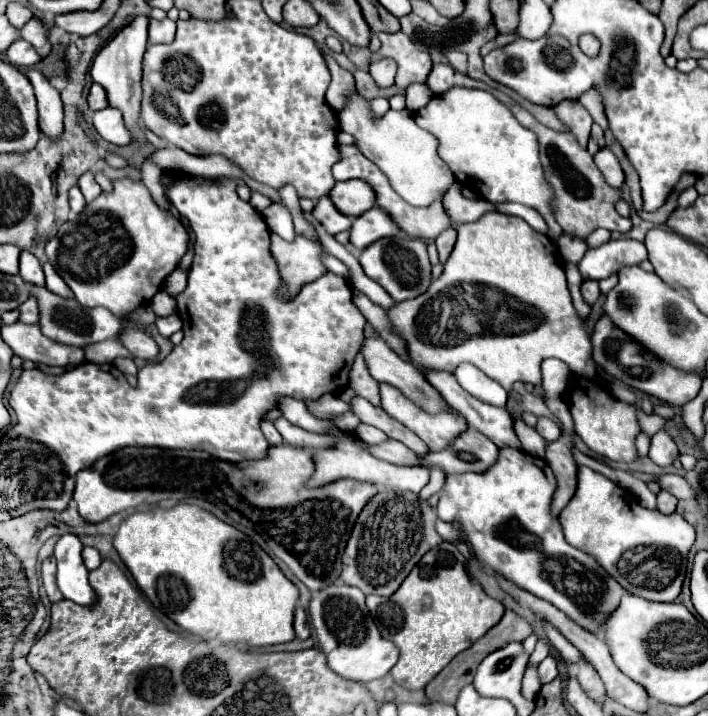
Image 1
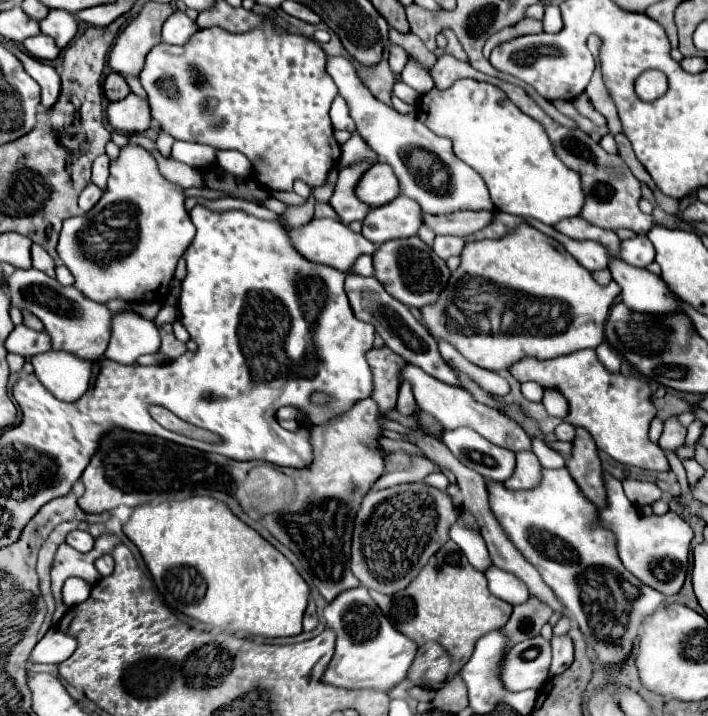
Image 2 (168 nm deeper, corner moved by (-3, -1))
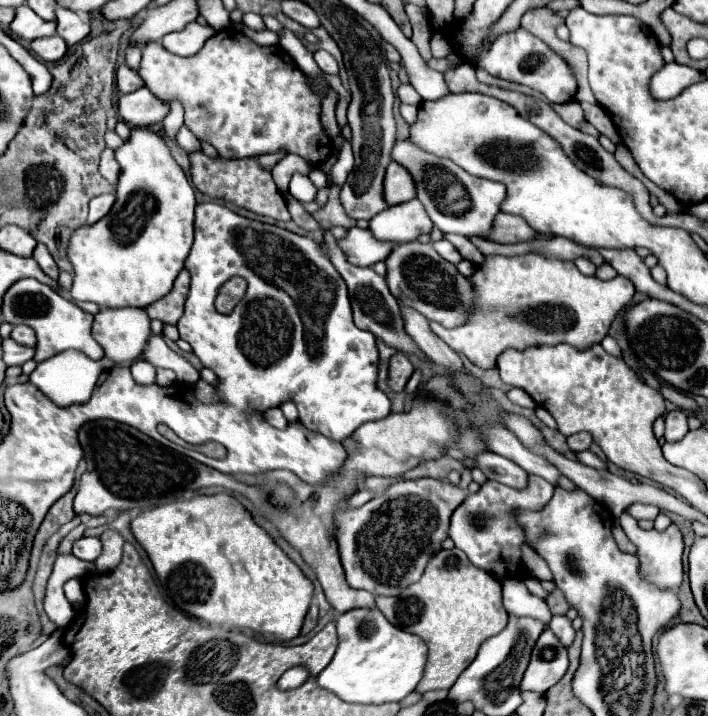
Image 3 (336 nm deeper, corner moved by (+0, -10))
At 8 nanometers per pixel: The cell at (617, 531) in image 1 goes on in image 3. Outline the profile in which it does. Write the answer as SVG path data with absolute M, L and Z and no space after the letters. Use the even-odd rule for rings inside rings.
M626 512L620 516L620 524L622 524L626 536L630 538L630 542L638 546L636 554L640 558L642 576L660 588L672 588L676 592L676 588L682 582L682 552L684 552L684 542L682 542L682 534L678 530L678 526L670 524L668 530L664 530L664 532L642 530L638 526L638 522Z

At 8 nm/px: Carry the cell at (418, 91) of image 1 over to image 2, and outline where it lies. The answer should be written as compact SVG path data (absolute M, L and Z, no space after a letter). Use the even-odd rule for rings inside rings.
M409 61L409 63L405 65L405 69L403 69L403 73L401 73L401 79L403 79L403 83L407 83L409 87L413 87L419 95L425 95L427 91L431 91L431 89L435 87L429 71L423 69L423 67L419 67L419 65L413 63L413 61Z

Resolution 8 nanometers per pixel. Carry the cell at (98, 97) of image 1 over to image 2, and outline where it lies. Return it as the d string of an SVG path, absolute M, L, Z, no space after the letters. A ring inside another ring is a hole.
M109 73L109 75L107 75L107 79L105 79L105 83L103 83L103 91L105 91L105 97L107 97L109 103L119 101L119 99L123 99L125 95L129 95L127 83L125 83L123 77L117 75L117 73Z

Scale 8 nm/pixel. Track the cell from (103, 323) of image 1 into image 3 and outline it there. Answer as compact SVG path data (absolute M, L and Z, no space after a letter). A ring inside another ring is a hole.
M22 278L6 290L4 304L2 304L2 320L8 324L26 324L36 332L36 338L38 338L36 356L34 356L36 362L48 360L64 350L84 352L92 360L100 360L104 356L104 350L90 334L94 316L80 310L70 300L62 298L56 290L52 290L50 286L34 278Z

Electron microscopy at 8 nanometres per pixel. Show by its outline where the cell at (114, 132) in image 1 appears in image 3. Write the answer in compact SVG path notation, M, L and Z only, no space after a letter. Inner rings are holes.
M146 86L138 88L136 92L120 96L118 114L130 126L152 126L162 122L168 114L170 104L154 96Z

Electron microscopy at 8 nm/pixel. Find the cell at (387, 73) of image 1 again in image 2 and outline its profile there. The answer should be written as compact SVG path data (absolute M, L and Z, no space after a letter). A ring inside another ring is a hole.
M391 47L391 55L389 55L389 67L393 73L401 73L403 67L407 65L409 57L401 47Z

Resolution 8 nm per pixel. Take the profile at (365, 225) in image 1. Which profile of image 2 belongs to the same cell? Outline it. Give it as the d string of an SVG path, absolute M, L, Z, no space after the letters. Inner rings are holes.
M399 195L391 203L375 207L367 213L361 235L371 243L381 245L389 239L417 235L421 223L421 207L413 199Z

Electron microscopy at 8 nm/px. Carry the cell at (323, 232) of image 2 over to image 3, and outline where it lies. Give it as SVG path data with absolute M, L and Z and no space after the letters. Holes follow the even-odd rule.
M350 228L348 236L338 240L338 244L344 250L348 262L356 266L374 266L376 262L386 260L396 246L392 242L376 240L368 228Z

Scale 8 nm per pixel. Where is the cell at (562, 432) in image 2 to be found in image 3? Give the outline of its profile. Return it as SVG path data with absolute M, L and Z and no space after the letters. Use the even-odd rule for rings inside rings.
M580 432L580 434L574 434L574 436L568 436L568 446L574 452L588 450L590 444L592 444L592 434L588 434L588 432Z

